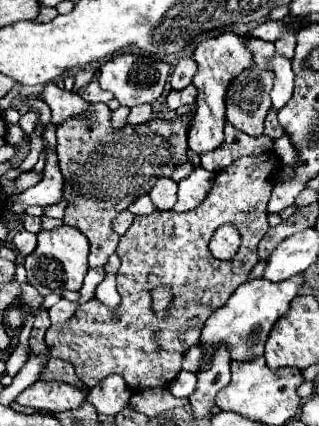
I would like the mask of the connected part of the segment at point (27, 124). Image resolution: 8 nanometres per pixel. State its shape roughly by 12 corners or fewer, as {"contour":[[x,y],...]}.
{"contour":[[25,112],[19,126],[27,136],[35,130],[39,112]]}

